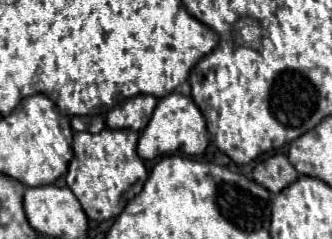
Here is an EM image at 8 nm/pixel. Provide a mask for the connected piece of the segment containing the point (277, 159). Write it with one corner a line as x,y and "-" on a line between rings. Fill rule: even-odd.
273,155
257,163
257,167
253,169
253,179
271,193
279,193
281,189
291,185
297,177
299,173
285,155

